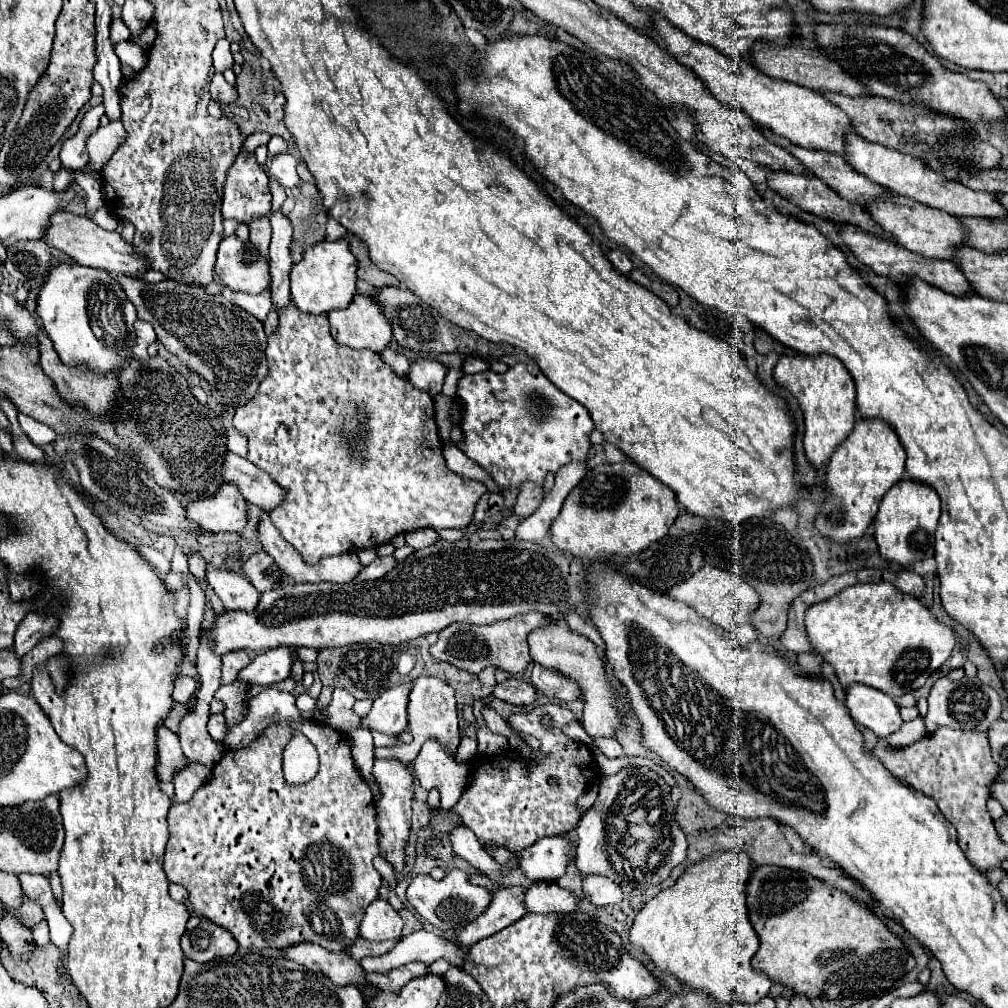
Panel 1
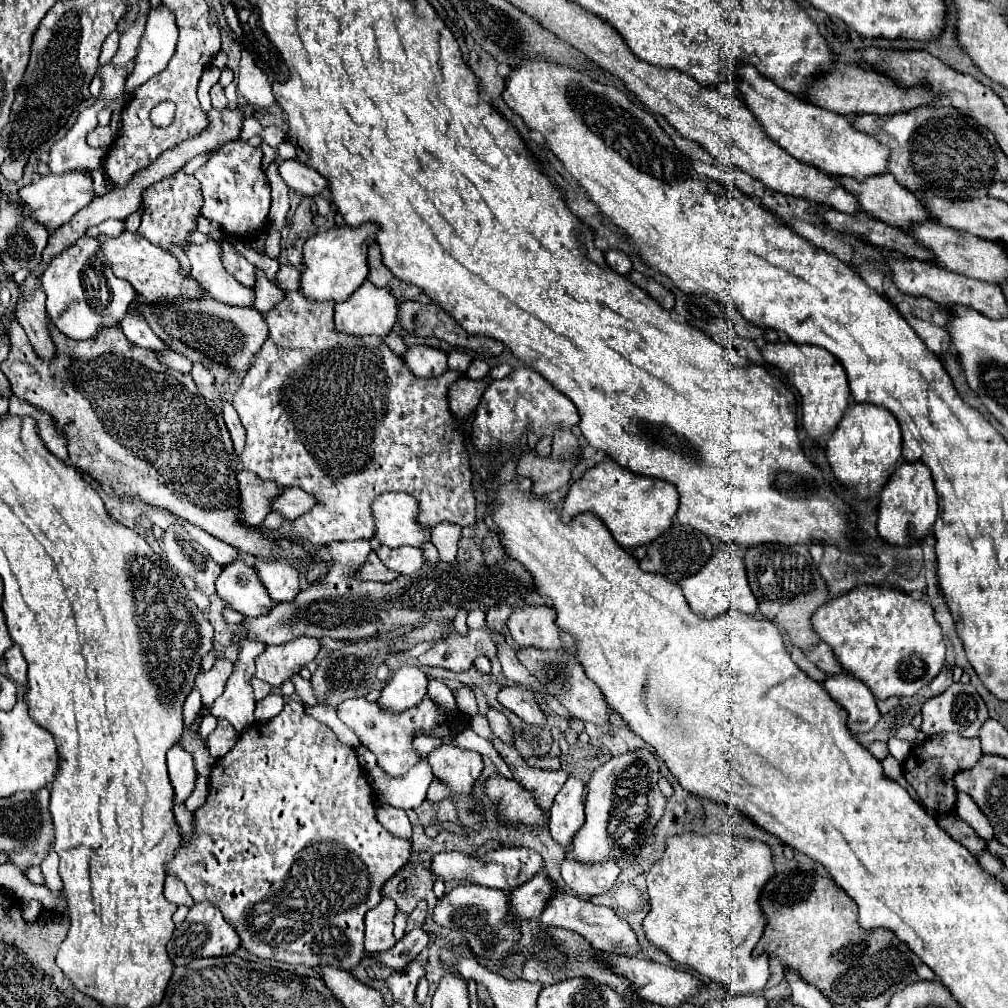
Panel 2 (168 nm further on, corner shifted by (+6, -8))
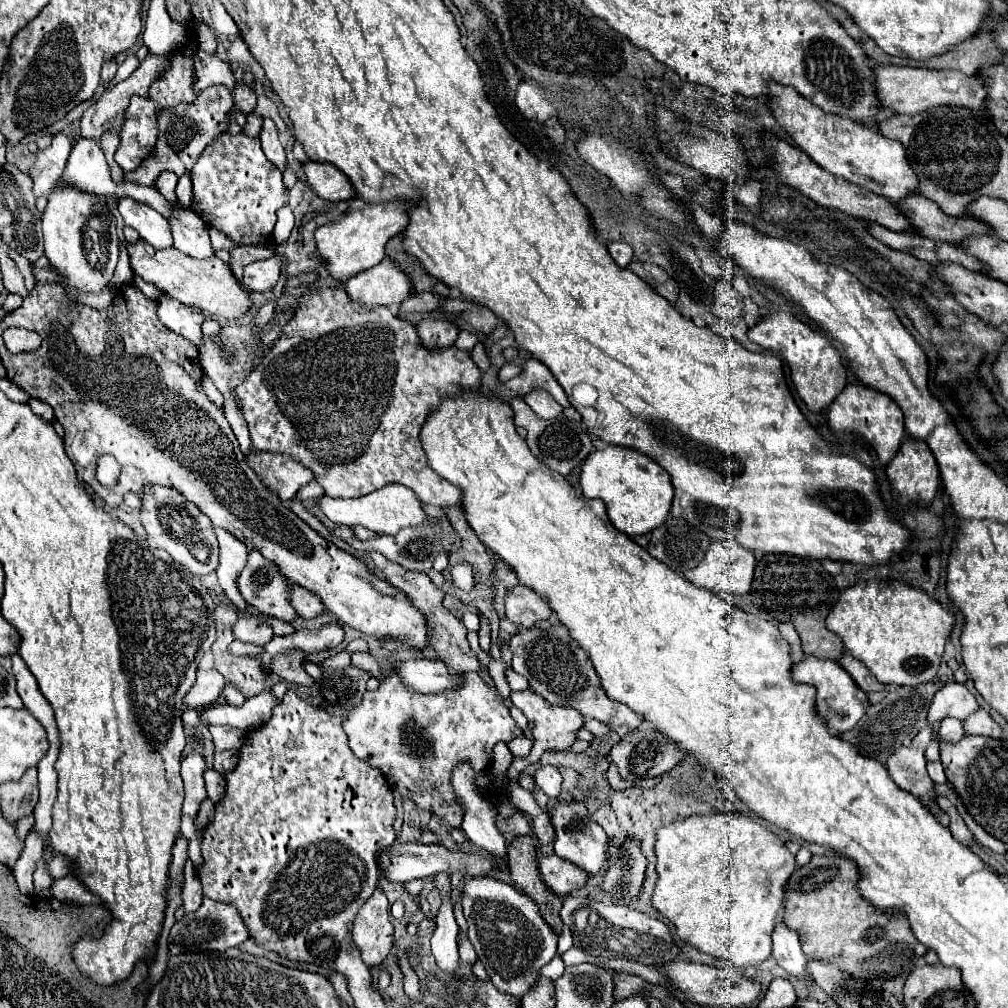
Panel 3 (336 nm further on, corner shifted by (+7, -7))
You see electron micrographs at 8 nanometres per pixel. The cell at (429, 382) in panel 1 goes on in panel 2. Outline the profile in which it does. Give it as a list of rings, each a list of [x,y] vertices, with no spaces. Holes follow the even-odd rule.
[[[426,346],[410,348],[404,356],[404,362],[416,378],[436,378],[448,370],[446,354]]]

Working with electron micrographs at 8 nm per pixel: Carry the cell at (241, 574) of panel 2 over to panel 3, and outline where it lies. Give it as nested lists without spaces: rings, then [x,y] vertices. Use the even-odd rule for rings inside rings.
[[[249,551],[249,561],[241,571],[237,585],[245,601],[263,615],[281,621],[293,621],[299,617],[291,605],[291,587],[287,577],[259,551]]]

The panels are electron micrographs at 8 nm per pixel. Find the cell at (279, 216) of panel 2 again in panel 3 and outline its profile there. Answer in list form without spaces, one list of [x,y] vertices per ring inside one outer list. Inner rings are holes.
[[[267,117],[263,119],[259,139],[261,139],[261,147],[263,147],[265,155],[267,155],[267,159],[275,167],[281,167],[281,171],[283,171],[285,169],[285,147],[279,141],[279,133],[277,133],[275,123],[271,119],[267,119]]]

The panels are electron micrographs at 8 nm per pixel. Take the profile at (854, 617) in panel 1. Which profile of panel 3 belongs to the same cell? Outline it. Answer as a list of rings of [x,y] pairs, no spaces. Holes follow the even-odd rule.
[[[859,581],[845,589],[827,617],[827,627],[837,633],[845,645],[845,651],[855,659],[863,661],[867,669],[883,683],[883,685],[909,685],[915,687],[919,683],[927,683],[937,675],[941,665],[941,657],[945,651],[945,641],[949,639],[955,627],[955,615],[941,607],[941,603],[929,597],[925,591],[911,587],[901,581]]]

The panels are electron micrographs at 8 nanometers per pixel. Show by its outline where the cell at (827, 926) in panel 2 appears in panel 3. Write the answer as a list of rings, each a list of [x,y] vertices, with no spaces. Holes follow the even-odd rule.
[[[821,855],[813,857],[809,865],[799,867],[785,889],[785,911],[783,919],[789,923],[789,927],[797,929],[801,935],[801,945],[807,955],[807,959],[819,959],[825,963],[831,963],[833,967],[851,973],[859,979],[885,979],[895,975],[907,975],[927,953],[927,947],[919,943],[911,931],[911,925],[907,921],[907,915],[901,909],[895,911],[879,911],[871,903],[867,903],[857,889],[859,881],[859,867],[853,859],[845,855]]]

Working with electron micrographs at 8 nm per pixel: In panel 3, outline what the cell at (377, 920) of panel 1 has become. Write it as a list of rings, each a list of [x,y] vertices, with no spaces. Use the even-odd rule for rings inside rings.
[[[377,887],[375,893],[357,911],[351,927],[351,937],[367,967],[379,965],[391,949],[393,925],[389,921],[389,901]]]

